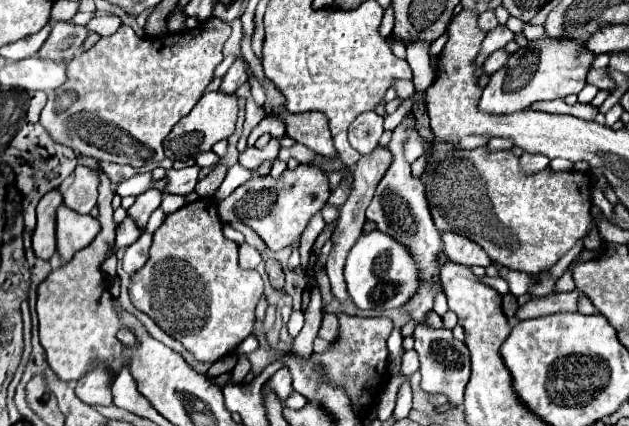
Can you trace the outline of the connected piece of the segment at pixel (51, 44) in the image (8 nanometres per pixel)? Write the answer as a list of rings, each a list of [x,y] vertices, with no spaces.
[[[58,21],[52,25],[52,33],[38,55],[44,59],[68,61],[84,45],[86,37],[88,29],[84,25],[76,25],[72,21]]]

